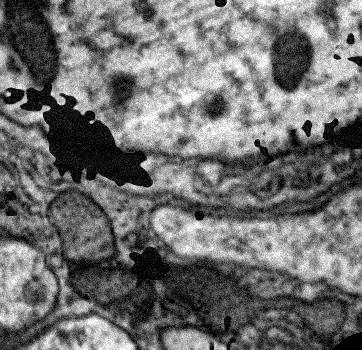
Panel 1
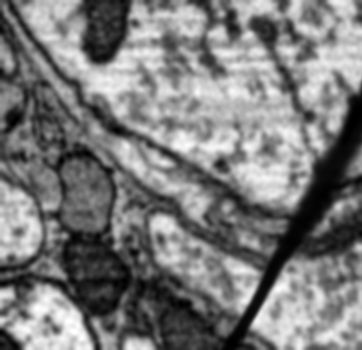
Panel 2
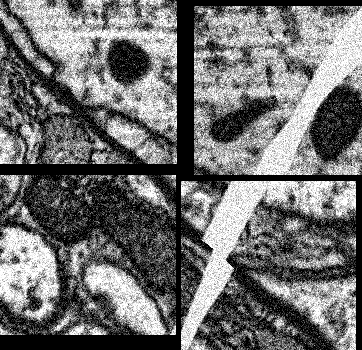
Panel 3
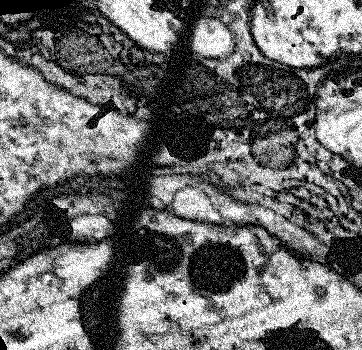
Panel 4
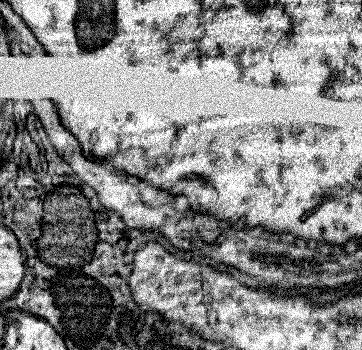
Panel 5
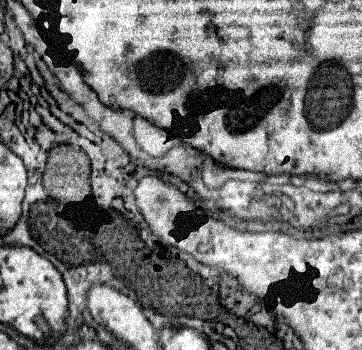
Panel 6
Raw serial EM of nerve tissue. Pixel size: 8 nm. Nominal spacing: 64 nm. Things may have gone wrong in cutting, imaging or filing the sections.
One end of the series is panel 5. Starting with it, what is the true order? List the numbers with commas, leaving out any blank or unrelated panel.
5, 2, 1, 3, 6, 4

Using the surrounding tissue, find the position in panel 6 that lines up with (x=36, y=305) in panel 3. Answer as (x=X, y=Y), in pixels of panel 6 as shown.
(x=49, y=338)

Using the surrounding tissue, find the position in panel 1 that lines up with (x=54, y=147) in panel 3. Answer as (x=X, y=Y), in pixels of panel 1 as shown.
(x=66, y=229)

